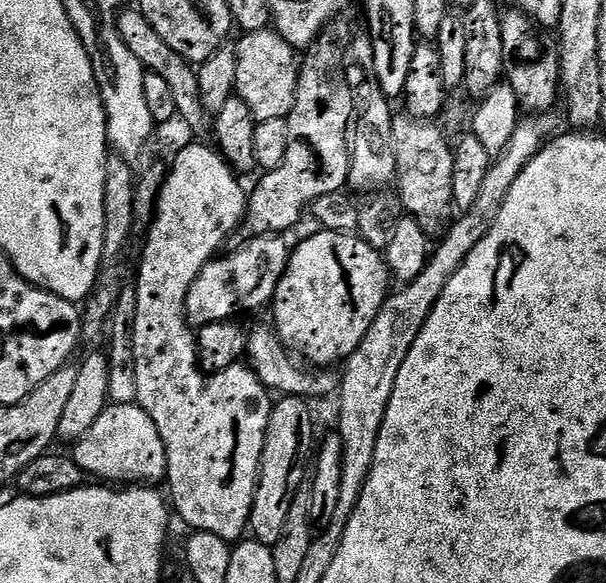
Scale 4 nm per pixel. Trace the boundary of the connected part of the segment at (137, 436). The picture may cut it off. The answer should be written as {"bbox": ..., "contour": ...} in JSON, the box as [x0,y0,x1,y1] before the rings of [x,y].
{"bbox":[72,403,167,486],"contour":[[[110,403],[103,414],[95,420],[95,426],[87,432],[82,440],[76,441],[72,445],[72,460],[74,460],[90,477],[98,476],[101,482],[136,482],[141,486],[153,486],[166,479],[167,470],[167,450],[163,446],[163,438],[159,438],[159,426],[151,422],[148,414],[142,410],[141,405],[135,404],[115,404]]]}

